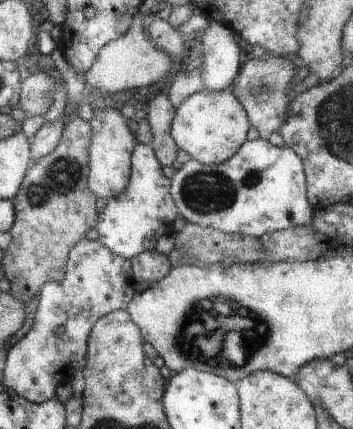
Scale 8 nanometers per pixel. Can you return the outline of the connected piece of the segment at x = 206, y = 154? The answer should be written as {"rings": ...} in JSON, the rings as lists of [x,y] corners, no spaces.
{"rings":[[[231,86],[221,91],[198,91],[176,109],[171,135],[179,144],[180,150],[188,152],[194,160],[205,165],[219,165],[234,157],[246,142],[246,134],[250,130],[246,113],[243,103],[238,102]]]}

